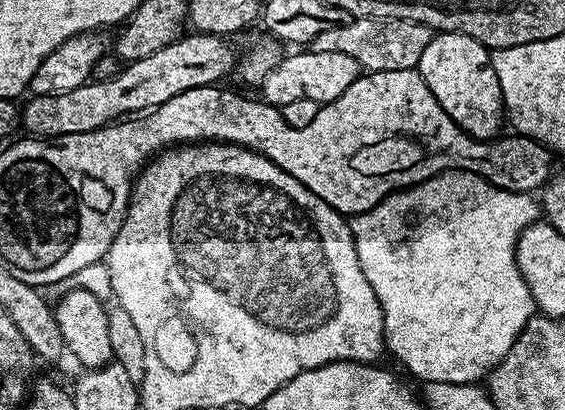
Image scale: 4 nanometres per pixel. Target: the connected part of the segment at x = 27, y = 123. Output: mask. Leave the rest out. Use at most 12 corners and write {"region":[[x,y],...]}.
{"region":[[184,33],[104,82],[36,94],[28,135],[93,132],[222,83],[226,37]]}

